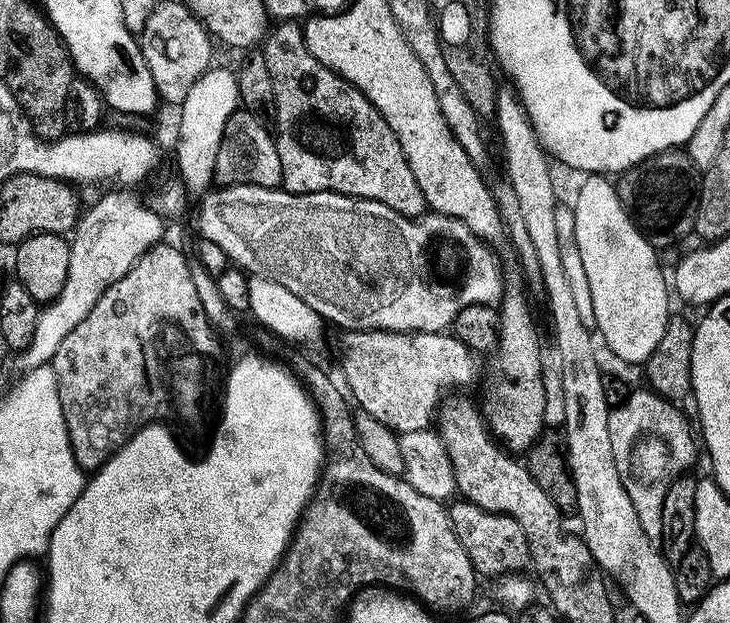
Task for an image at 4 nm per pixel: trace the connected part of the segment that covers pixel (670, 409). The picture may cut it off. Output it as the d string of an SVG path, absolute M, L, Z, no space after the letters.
M645 390L645 392L633 391L628 397L628 400L620 407L613 407L608 413L608 429L610 430L610 446L612 447L612 453L616 456L616 469L620 471L620 476L624 480L624 489L628 491L628 496L632 500L632 504L636 507L636 513L640 519L641 526L644 527L644 533L653 538L659 537L662 533L662 502L664 501L664 495L668 489L669 484L673 480L677 479L681 475L680 472L683 468L688 468L692 464L692 432L688 429L688 424L684 421L684 416L679 412L675 403L669 402L665 397L651 391Z

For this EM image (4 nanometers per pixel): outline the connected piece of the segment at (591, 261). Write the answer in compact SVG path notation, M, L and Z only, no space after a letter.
M588 174L581 180L584 181L581 182L580 189L576 192L576 205L570 208L572 217L570 236L582 258L582 266L586 266L595 331L601 341L604 339L608 343L609 350L618 359L625 360L628 364L643 365L650 358L650 354L654 354L658 342L662 342L662 334L666 334L670 323L670 315L668 316L669 281L668 284L664 281L664 272L656 265L657 249L653 248L636 221L622 206L616 193L615 183L604 174Z

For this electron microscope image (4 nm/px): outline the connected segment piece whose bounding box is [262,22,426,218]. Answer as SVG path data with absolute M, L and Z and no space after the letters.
M299 23L277 24L280 25L273 32L271 29L267 33L262 49L273 79L276 103L274 139L278 162L282 162L284 191L335 192L340 196L356 196L359 200L377 200L409 218L423 217L426 212L424 195L386 118L382 118L377 108L351 82L322 66L322 62L318 62L318 58L308 52L304 45L304 29Z

